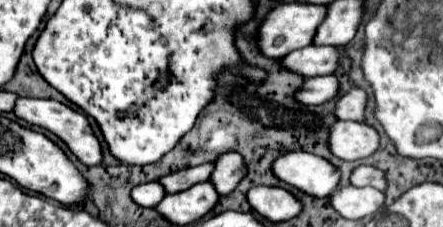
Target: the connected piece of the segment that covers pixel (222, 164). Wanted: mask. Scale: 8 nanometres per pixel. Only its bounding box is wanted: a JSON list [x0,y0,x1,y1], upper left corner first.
[209,152,247,196]

